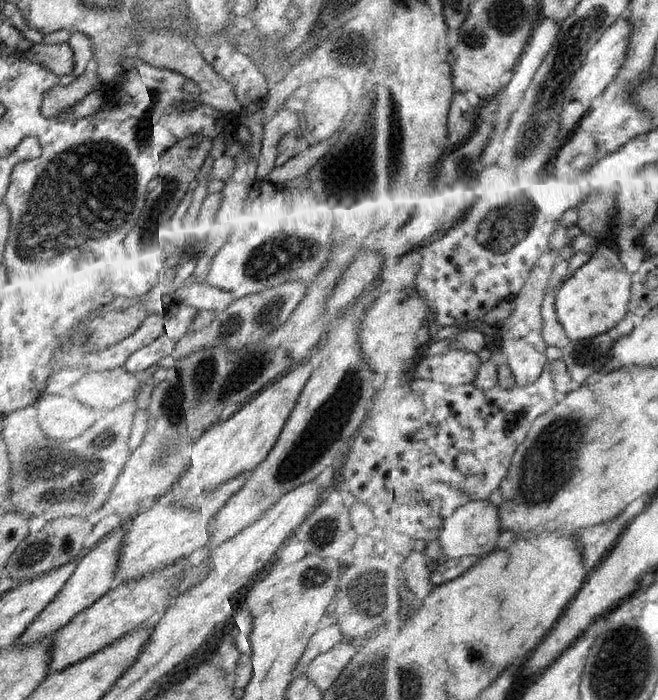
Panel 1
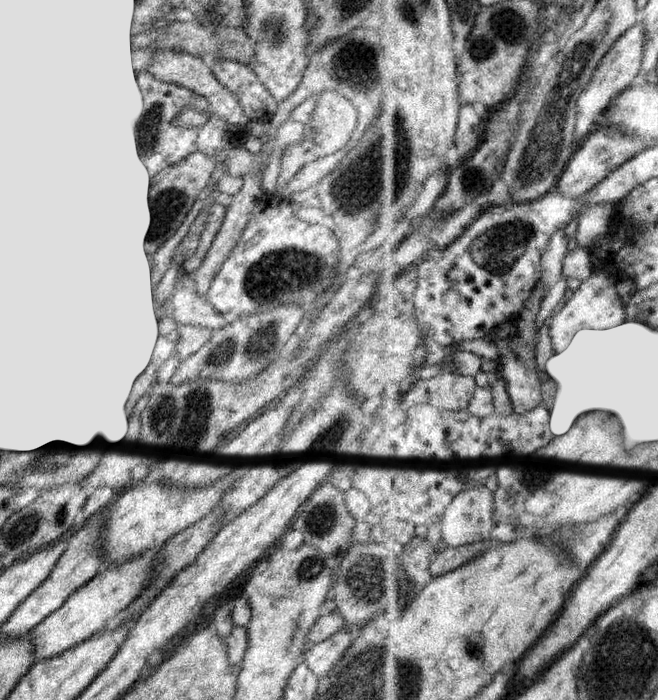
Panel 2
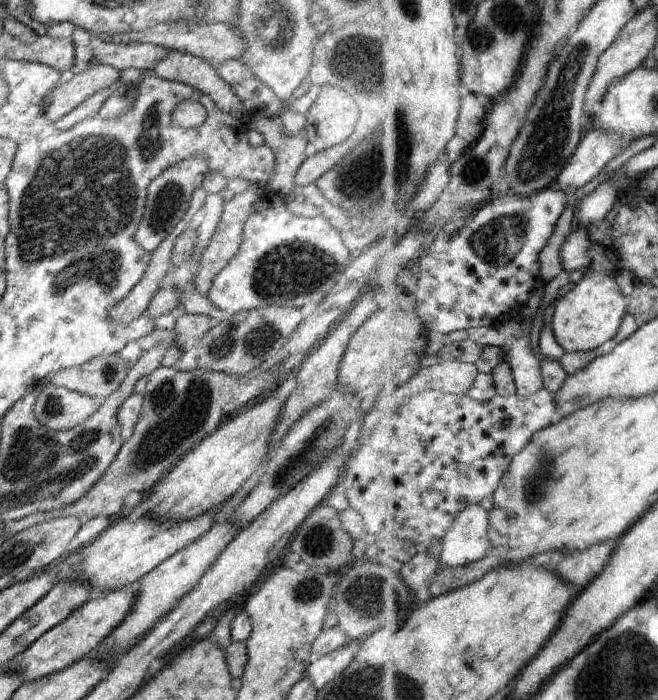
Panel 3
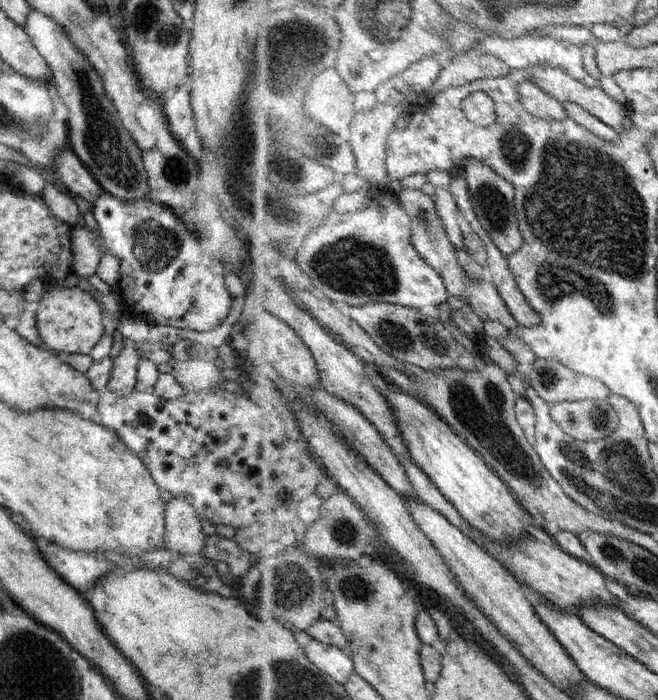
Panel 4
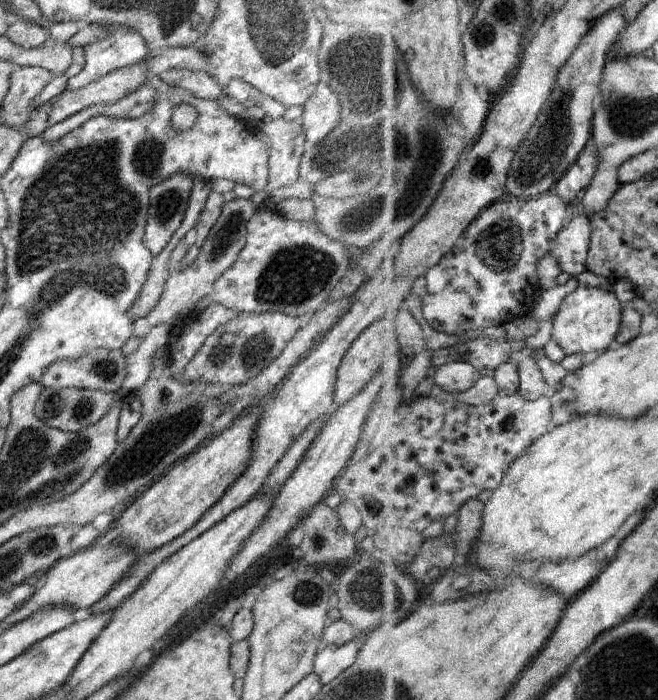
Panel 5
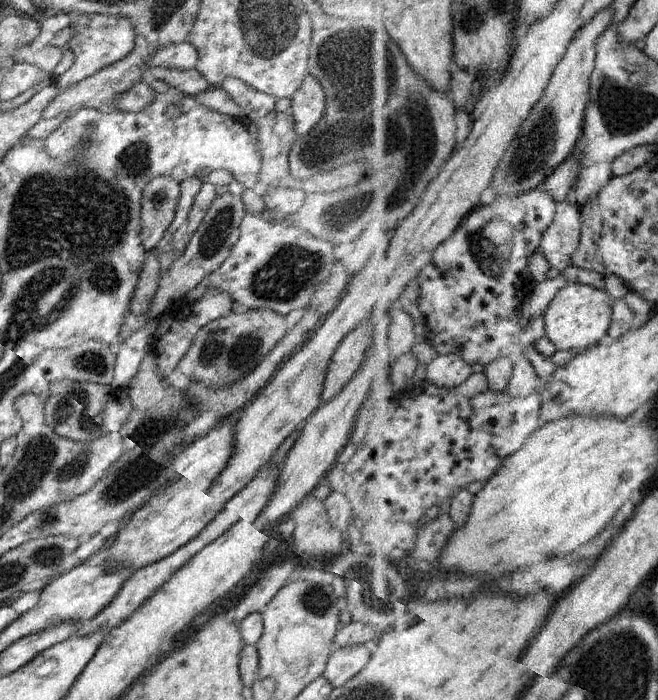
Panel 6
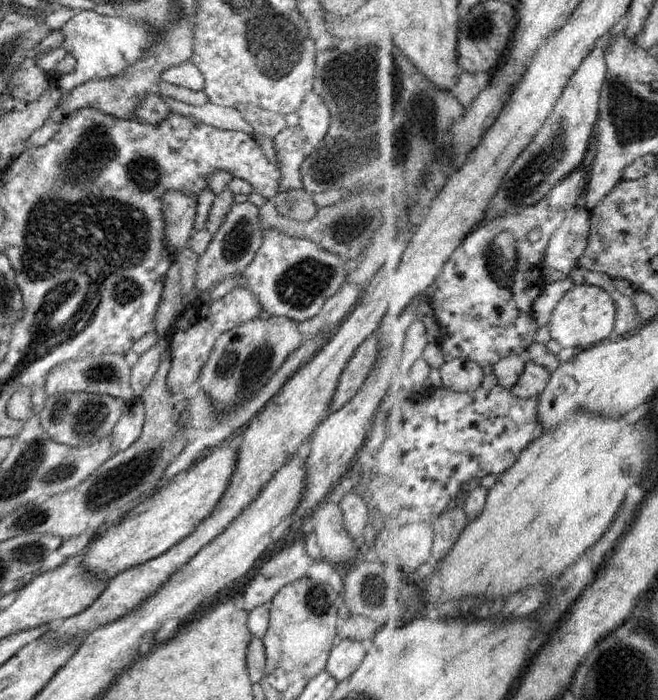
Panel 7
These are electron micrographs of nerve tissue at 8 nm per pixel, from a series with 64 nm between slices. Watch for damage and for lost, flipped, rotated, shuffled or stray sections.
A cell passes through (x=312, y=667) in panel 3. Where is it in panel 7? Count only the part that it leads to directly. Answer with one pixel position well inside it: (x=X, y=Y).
(x=346, y=656)

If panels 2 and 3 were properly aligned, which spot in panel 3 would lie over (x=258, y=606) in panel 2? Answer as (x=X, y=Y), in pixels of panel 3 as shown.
(x=257, y=625)

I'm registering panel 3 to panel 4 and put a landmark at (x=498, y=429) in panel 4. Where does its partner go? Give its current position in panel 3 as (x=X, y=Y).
(x=158, y=430)

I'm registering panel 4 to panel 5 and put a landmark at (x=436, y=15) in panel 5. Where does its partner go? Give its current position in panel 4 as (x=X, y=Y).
(x=214, y=8)

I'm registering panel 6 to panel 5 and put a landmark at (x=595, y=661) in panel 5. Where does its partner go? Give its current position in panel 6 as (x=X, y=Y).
(x=585, y=655)

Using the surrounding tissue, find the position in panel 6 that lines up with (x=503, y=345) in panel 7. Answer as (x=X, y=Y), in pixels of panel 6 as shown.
(x=495, y=345)

